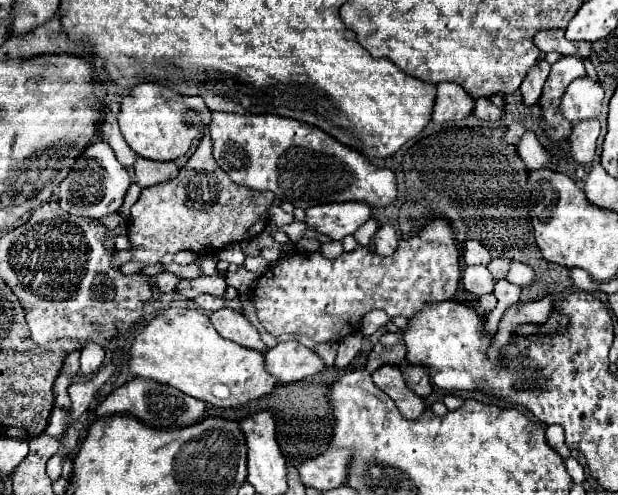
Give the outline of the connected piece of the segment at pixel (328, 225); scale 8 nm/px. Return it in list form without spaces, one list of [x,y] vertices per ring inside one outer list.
[[[362,201],[326,203],[306,209],[306,225],[320,235],[342,241],[346,235],[354,235],[360,225],[372,217],[372,209]]]

